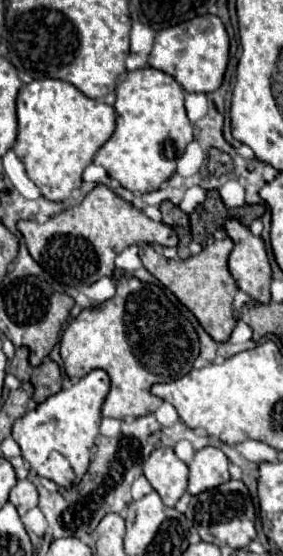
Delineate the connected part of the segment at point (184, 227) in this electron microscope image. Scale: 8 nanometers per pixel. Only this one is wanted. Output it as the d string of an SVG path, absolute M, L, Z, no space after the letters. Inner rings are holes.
M164 201L160 205L162 211L162 223L166 223L168 227L172 227L180 239L178 243L178 257L186 259L188 257L188 245L190 245L190 223L188 223L188 215L184 211L180 211L176 205L172 205L170 201Z

